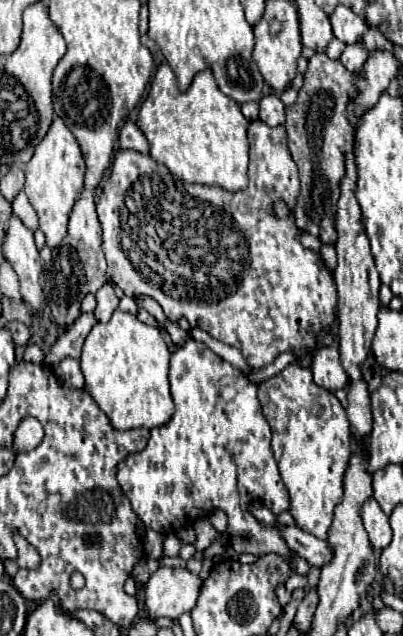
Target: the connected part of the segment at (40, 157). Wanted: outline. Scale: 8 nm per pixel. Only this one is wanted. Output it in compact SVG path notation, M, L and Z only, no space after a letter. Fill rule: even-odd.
M55 116L49 132L35 148L33 158L25 164L25 192L39 216L39 228L43 230L49 248L57 248L61 240L67 236L67 222L73 204L85 188L85 172L87 166L75 136L65 126L65 122L59 116Z

